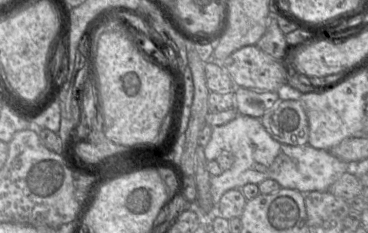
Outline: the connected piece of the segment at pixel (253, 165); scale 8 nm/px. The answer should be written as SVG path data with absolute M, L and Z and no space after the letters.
M241 114L224 125L212 127L211 138L204 147L207 161L215 160L222 151L231 152L234 162L220 175L211 175L210 190L215 213L221 196L230 189L241 189L249 183L258 185L264 180L272 179L282 188L294 189L303 194L310 191L328 191L328 188L352 166L327 150L316 149L308 144L292 146L280 143L269 135L259 118Z

